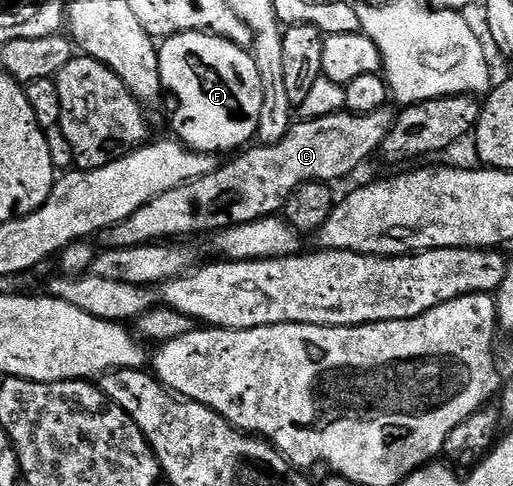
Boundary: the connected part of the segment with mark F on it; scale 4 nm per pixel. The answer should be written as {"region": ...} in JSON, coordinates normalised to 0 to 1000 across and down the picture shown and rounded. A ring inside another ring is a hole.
{"region":[[[382,62],[320,80],[306,113],[316,179],[327,191],[331,185],[345,208],[345,228],[337,235],[337,267],[347,278],[339,278],[359,298],[372,309],[386,309],[392,317],[433,321],[444,309],[468,311],[499,286],[505,235],[513,220],[513,177],[507,173],[499,128],[480,97],[462,95],[427,70],[394,70]]]}

